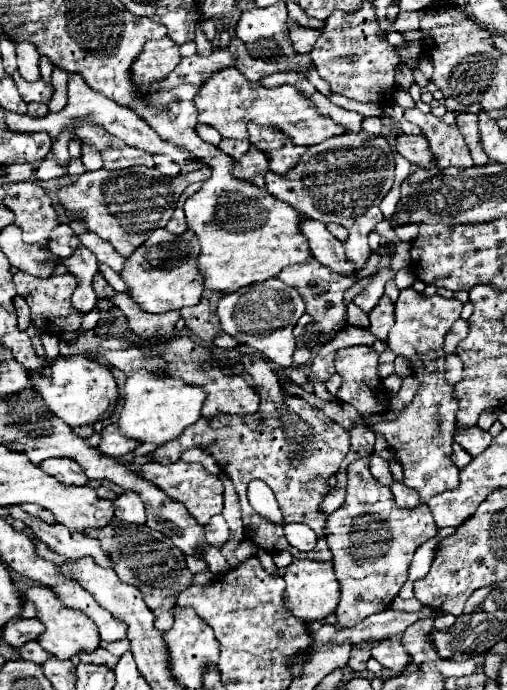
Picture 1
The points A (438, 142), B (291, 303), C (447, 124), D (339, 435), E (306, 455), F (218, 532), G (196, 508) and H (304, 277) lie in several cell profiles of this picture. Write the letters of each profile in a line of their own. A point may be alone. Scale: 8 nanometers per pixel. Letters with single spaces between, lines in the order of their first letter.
A C
B
D E
F
G
H

